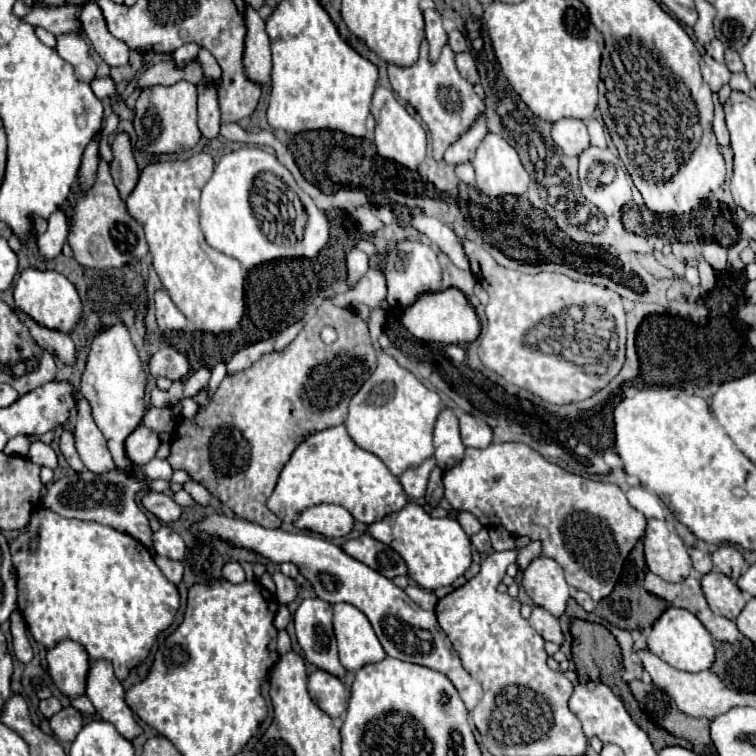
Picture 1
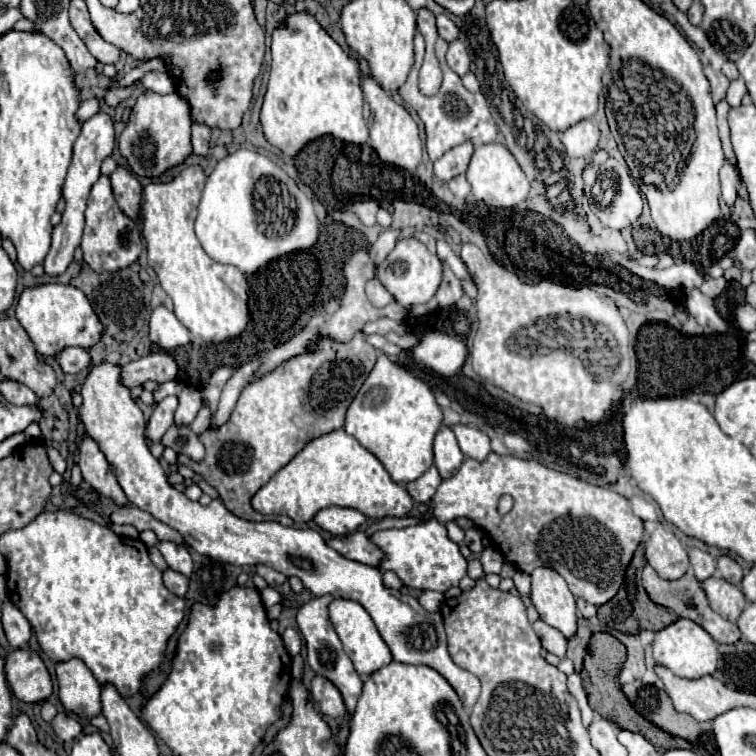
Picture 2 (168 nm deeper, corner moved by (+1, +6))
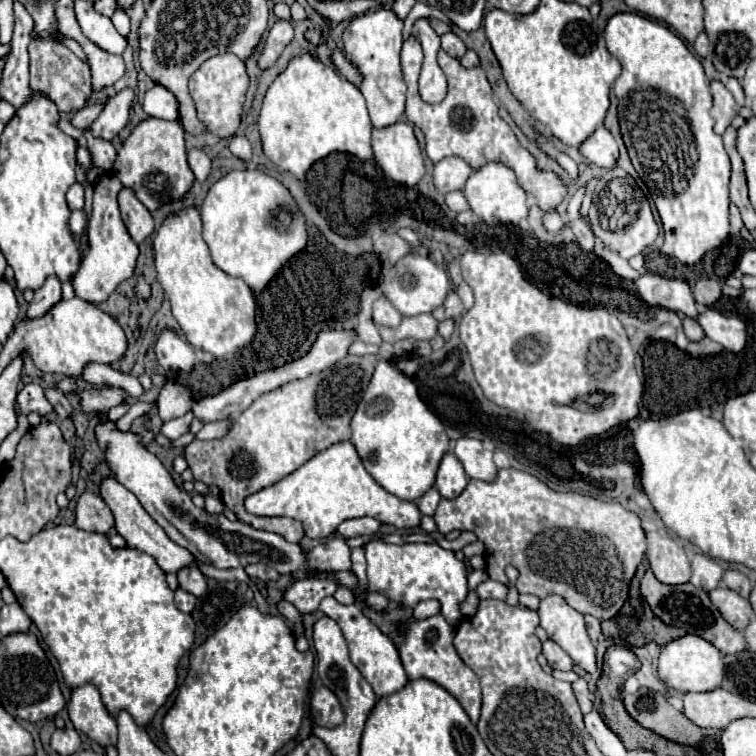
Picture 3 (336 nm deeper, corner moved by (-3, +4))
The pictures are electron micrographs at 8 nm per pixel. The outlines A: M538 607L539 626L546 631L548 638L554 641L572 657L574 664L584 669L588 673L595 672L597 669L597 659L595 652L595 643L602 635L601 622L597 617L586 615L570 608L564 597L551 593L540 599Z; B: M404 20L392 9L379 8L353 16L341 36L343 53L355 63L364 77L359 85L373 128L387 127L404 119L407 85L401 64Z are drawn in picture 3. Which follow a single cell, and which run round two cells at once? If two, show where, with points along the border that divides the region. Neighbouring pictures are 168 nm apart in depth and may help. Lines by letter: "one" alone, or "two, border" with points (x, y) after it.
A: two, border (585, 616), (586, 632), (594, 643)
B: one

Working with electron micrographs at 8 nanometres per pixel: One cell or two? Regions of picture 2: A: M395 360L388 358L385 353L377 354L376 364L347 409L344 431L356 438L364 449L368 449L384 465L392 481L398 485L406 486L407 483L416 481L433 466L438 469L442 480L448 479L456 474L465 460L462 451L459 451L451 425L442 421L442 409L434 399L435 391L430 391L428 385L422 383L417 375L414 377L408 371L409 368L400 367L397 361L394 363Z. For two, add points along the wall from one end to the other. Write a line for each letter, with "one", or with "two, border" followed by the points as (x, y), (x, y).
A: two, border (445, 424), (437, 431), (433, 439), (433, 465)

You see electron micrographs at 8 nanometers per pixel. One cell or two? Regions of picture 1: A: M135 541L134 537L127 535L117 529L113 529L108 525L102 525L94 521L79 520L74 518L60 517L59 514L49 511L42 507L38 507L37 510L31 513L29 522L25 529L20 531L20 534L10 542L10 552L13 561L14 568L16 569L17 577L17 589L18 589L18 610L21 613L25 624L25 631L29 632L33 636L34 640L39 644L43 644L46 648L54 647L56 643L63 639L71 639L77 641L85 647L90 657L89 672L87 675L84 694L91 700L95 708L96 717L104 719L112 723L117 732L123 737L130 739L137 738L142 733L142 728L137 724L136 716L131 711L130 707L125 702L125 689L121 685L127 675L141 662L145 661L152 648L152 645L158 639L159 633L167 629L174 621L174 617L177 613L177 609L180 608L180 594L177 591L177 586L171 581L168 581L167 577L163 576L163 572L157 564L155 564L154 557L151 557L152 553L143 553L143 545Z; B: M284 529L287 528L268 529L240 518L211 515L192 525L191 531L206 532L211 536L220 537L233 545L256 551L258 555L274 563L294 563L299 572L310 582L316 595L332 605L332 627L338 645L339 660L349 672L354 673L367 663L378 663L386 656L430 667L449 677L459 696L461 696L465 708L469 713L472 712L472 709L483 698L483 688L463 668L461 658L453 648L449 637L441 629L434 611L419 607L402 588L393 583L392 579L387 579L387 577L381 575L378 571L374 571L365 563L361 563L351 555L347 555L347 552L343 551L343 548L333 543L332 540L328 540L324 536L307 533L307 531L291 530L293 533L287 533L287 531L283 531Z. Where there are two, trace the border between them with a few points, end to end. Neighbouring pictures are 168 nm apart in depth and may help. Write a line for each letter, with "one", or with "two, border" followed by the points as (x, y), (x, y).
A: two, border (90, 660), (106, 658), (111, 664), (114, 674), (122, 681)
B: two, border (332, 605), (335, 602), (343, 601), (356, 606), (368, 620), (386, 655)

